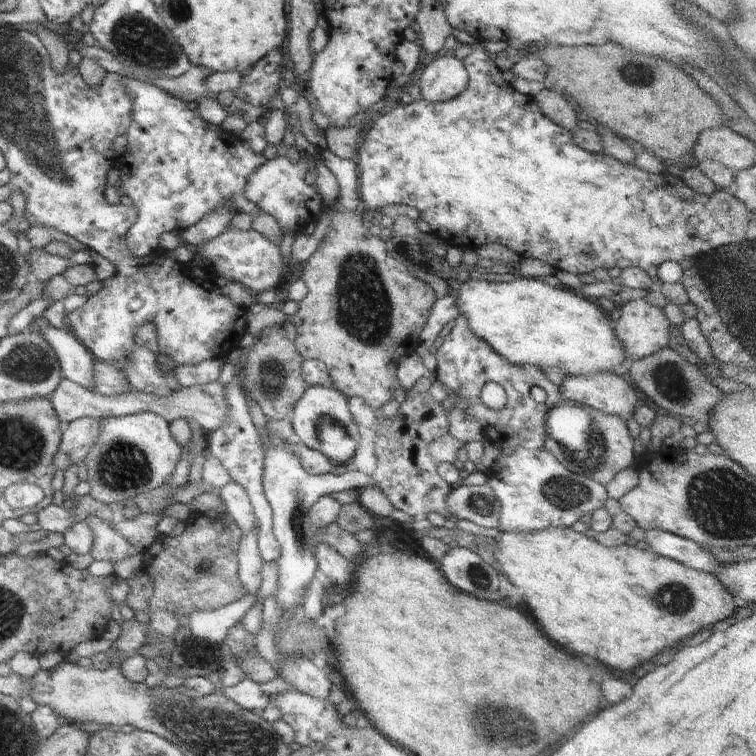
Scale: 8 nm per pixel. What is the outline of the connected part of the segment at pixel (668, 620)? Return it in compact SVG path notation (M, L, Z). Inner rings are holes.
M570 527L542 528L542 530L532 530L532 532L524 533L510 532L510 530L501 531L497 541L498 546L494 550L496 561L500 564L502 572L508 576L514 586L520 588L520 584L522 584L522 590L526 594L526 604L532 610L534 618L540 622L540 626L546 630L546 634L554 642L558 642L560 646L564 646L564 648L568 648L572 652L578 652L578 654L586 654L586 656L592 656L596 660L602 660L604 664L608 664L612 668L618 668L620 672L626 672L626 670L630 670L634 666L640 666L646 660L654 660L660 652L666 650L666 646L676 646L676 642L682 636L692 636L692 634L696 634L702 628L712 629L717 622L730 618L737 608L734 605L732 594L722 586L722 582L713 574L697 571L670 558L658 556L652 550L640 550L638 547L626 544L607 547L596 542L593 538L572 530Z

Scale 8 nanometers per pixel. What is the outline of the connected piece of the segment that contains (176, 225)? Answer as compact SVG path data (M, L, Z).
M122 76L122 86L132 96L132 120L126 130L126 151L118 160L123 169L119 184L121 193L130 196L138 210L138 220L126 234L126 246L134 256L142 257L158 250L160 234L175 229L186 230L218 206L232 204L232 210L245 212L252 220L260 216L261 210L246 198L244 188L248 184L248 176L268 162L264 154L250 150L231 132L210 130L197 110L190 110L184 100L164 92L156 84Z

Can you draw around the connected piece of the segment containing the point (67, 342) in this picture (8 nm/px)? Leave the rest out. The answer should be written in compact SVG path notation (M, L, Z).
M46 326L43 332L40 332L56 353L62 378L90 389L94 384L92 378L94 356L74 334L70 333L53 326Z

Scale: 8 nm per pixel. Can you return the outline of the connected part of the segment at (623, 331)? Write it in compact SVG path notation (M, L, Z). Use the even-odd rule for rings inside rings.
M645 298L633 300L619 304L621 309L621 317L618 321L614 322L614 334L616 338L622 342L622 350L626 351L626 358L631 358L633 361L641 359L646 356L654 354L657 350L664 348L668 345L669 331L671 330L671 324L668 322L663 309L656 307L649 303Z

